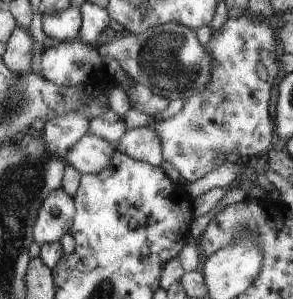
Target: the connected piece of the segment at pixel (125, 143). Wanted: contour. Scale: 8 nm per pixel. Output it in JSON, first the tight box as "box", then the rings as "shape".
{"box":[115,125,164,166],"shape":[[[145,125],[126,130],[115,146],[121,153],[154,166],[160,166],[164,160],[161,137]]]}

